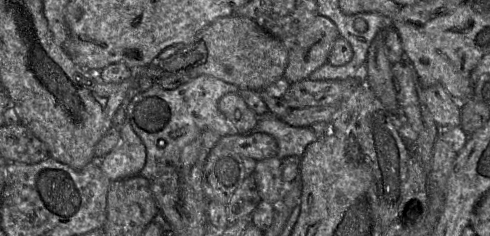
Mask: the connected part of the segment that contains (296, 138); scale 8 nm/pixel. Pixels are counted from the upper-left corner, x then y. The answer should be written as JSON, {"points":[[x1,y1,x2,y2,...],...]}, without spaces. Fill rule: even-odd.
{"points":[[269,112,259,116,255,128,242,135,265,133,272,136,277,144,276,156,281,159,286,157,300,158,308,145,318,140,318,135,312,128,290,126]]}

